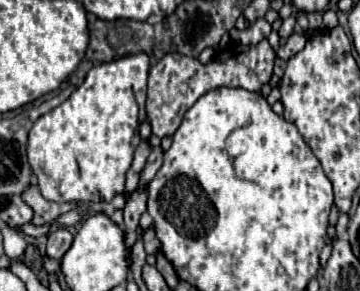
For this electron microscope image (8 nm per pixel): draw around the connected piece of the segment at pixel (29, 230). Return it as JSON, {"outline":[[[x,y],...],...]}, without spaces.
{"outline":[[[25,224],[25,226],[21,226],[19,228],[19,232],[21,234],[25,234],[25,236],[31,236],[31,238],[37,238],[37,236],[43,236],[43,234],[47,234],[50,231],[51,224],[45,224],[43,226],[33,226],[33,224]]]}

